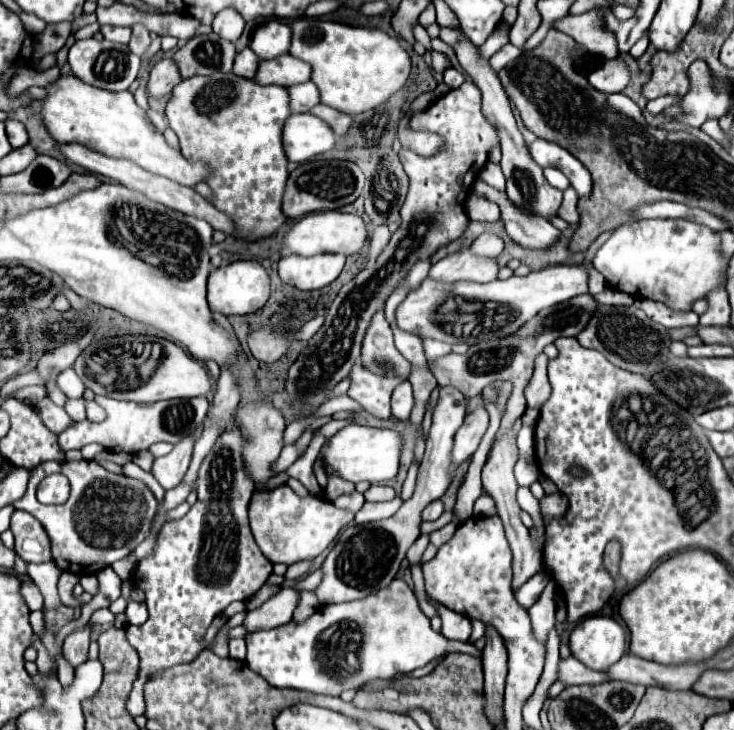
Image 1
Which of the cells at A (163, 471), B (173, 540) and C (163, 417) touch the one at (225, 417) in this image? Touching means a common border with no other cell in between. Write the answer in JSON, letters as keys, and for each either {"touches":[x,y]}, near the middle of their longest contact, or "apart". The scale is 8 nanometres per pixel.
{"A":{"touches":[189,463]},"B":{"touches":[206,454]},"C":{"touches":[208,410]}}

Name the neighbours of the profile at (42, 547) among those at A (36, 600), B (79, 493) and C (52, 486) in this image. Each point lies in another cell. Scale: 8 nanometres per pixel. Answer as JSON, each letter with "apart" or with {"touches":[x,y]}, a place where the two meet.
{"A":"apart","B":{"touches":[42,525]},"C":"apart"}

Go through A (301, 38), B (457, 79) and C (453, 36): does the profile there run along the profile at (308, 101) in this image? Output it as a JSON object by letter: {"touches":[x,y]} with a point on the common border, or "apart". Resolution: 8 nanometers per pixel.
{"A":{"touches":[317,88]},"B":"apart","C":"apart"}

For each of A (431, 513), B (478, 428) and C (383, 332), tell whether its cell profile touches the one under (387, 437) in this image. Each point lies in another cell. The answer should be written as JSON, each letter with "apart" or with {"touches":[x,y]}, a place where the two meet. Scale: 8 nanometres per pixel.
{"A":"apart","B":"apart","C":"apart"}

